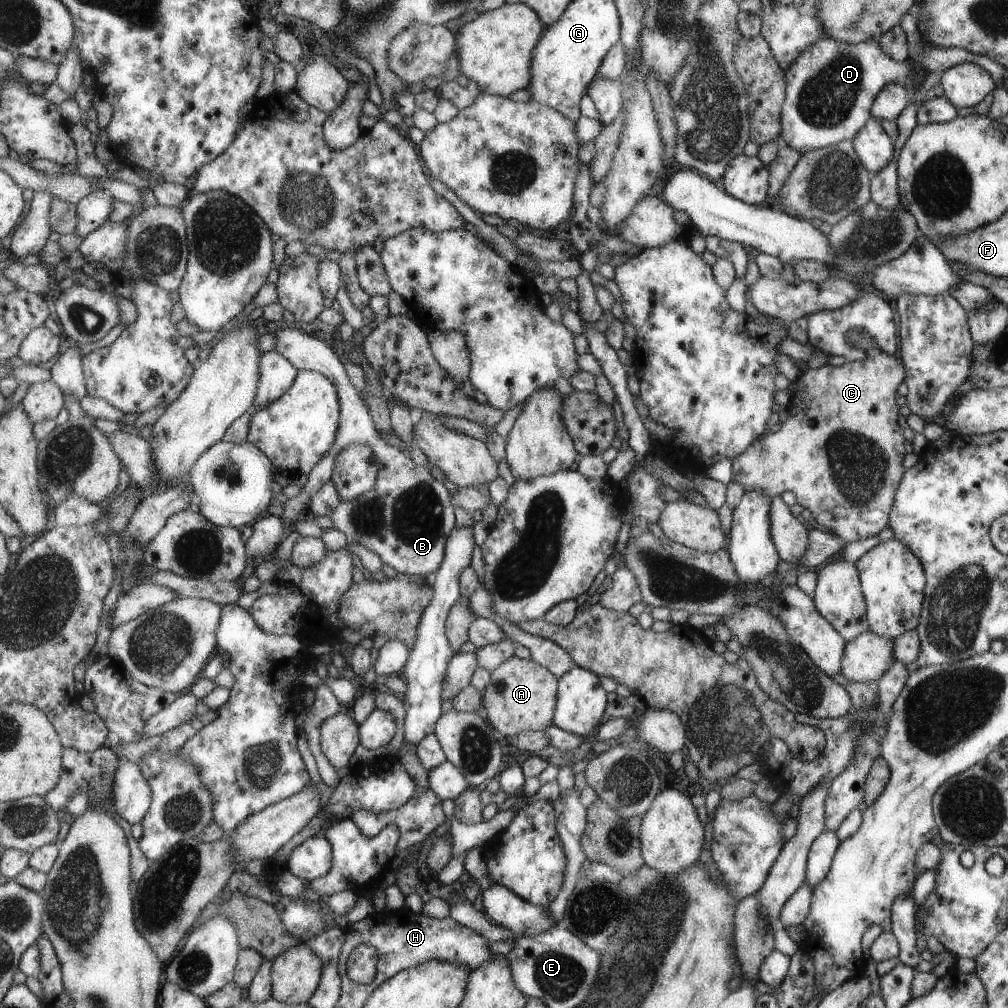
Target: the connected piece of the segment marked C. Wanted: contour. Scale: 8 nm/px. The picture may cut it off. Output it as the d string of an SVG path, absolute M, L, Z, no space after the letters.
M875 351L874 357L866 357L862 361L845 361L842 365L834 367L833 365L823 365L819 368L809 369L805 372L799 372L799 376L793 381L791 386L791 397L787 405L787 419L780 425L779 430L762 435L755 444L750 442L739 456L734 456L729 467L731 468L731 481L737 482L743 487L744 491L753 489L760 490L764 495L771 498L780 495L786 490L791 490L795 494L795 502L801 508L807 508L810 511L814 526L834 532L843 542L851 543L856 540L875 536L880 530L887 526L887 514L890 514L891 502L894 502L894 494L901 482L903 474L903 454L905 454L905 438L901 434L901 428L897 426L897 404L895 404L895 388L905 379L905 370L898 356L889 356L883 351Z

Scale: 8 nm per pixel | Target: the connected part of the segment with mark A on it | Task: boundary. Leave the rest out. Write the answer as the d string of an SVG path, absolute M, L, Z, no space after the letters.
M511 657L492 672L484 693L490 725L506 738L525 731L544 731L554 722L558 706L558 676L535 659Z

